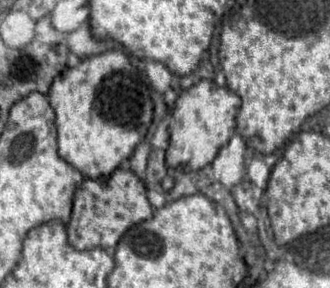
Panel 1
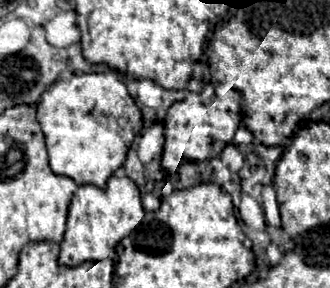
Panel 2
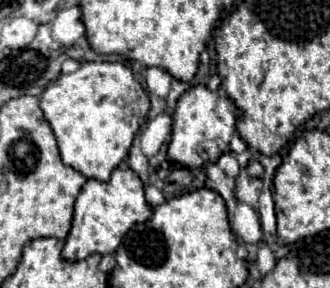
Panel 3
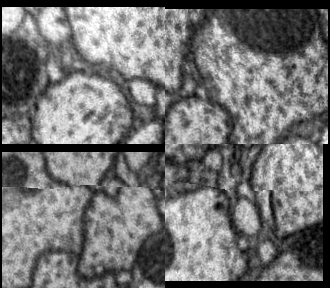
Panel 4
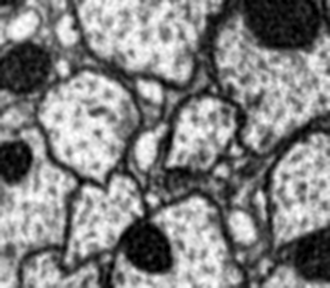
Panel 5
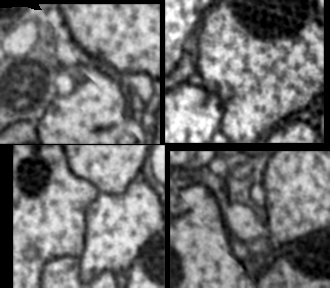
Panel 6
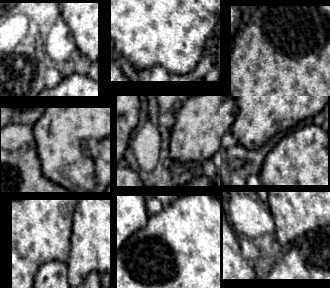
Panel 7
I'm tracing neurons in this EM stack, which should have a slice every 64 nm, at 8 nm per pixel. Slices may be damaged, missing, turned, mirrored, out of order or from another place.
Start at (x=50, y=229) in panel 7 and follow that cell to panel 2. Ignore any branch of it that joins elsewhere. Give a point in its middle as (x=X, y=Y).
(x=18, y=200)

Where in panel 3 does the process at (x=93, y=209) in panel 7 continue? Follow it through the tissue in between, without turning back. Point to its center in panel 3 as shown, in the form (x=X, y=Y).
(x=103, y=212)

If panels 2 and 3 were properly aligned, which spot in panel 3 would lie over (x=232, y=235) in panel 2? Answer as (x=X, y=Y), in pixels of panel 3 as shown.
(x=227, y=244)

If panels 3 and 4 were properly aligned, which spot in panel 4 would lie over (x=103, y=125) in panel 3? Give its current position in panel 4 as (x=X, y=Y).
(x=89, y=137)

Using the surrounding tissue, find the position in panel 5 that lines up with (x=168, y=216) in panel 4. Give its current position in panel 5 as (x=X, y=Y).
(x=163, y=221)

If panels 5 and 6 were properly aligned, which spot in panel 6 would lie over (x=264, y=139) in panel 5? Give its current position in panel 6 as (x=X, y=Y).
(x=246, y=129)

